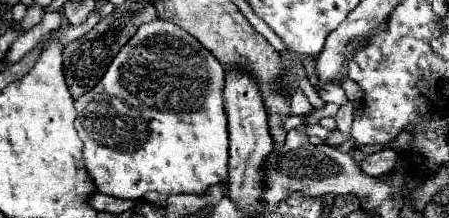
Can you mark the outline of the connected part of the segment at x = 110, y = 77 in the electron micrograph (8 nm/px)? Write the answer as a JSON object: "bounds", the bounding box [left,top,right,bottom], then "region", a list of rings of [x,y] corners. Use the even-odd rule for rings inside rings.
{"bounds":[75,19,229,199],"region":[[[155,19],[155,21],[139,27],[137,33],[125,43],[125,47],[111,61],[103,79],[87,95],[81,95],[75,101],[75,109],[77,109],[75,127],[79,129],[79,137],[85,145],[83,159],[95,179],[97,191],[103,195],[109,195],[109,197],[117,197],[117,199],[139,199],[149,191],[157,191],[157,193],[165,193],[165,195],[171,195],[171,193],[203,195],[211,185],[223,183],[227,179],[227,159],[229,159],[229,135],[227,135],[227,115],[225,115],[225,107],[223,107],[223,85],[225,85],[223,67],[187,31],[183,31],[175,23],[167,23],[163,19]]]}

